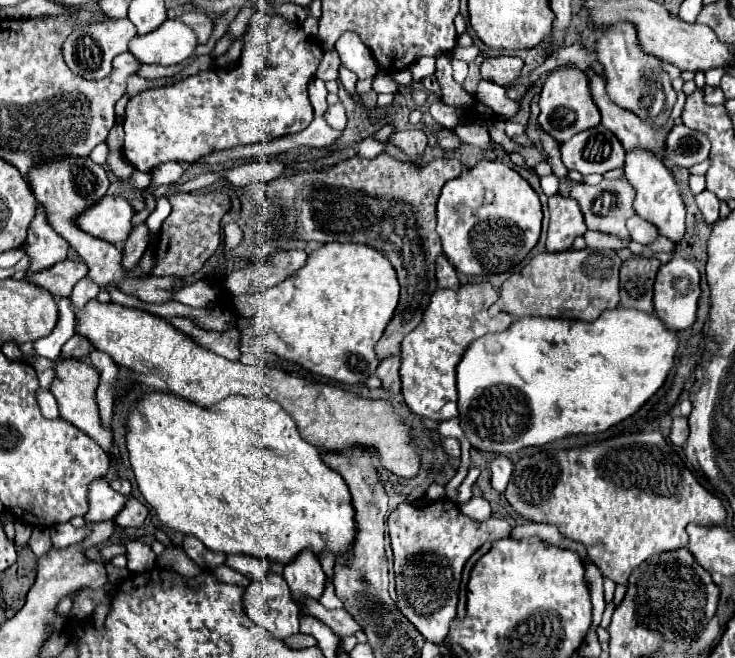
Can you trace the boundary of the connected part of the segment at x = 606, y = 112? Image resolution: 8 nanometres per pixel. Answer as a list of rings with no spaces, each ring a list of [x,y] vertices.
[[[586,70],[586,74],[590,74],[590,86],[592,86],[594,102],[598,102],[598,108],[600,108],[600,114],[602,114],[602,124],[604,124],[610,132],[614,132],[614,136],[620,140],[620,144],[624,146],[624,150],[626,150],[626,152],[632,152],[634,148],[642,148],[642,150],[646,150],[646,152],[650,152],[650,154],[654,154],[654,156],[658,156],[658,158],[664,160],[666,136],[670,134],[670,130],[672,130],[672,126],[674,126],[674,120],[676,120],[676,118],[682,114],[682,110],[684,110],[684,102],[686,102],[684,92],[678,92],[678,100],[676,100],[676,104],[674,104],[674,110],[672,110],[672,116],[670,116],[668,124],[662,126],[662,128],[654,128],[654,126],[650,126],[650,122],[642,122],[642,120],[638,120],[634,114],[630,114],[628,110],[622,110],[620,106],[614,106],[614,102],[610,102],[608,94],[606,94],[606,86],[604,86],[602,78],[600,78],[598,74],[590,72],[590,70]]]

